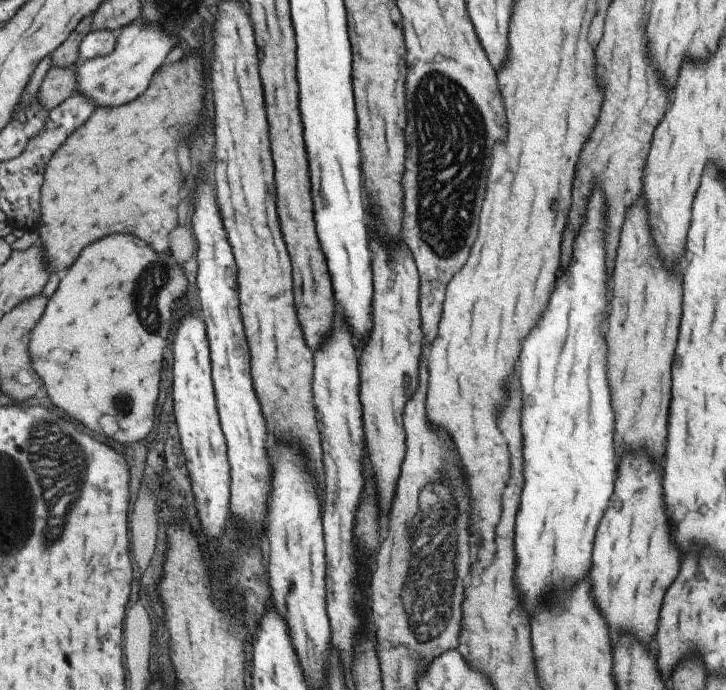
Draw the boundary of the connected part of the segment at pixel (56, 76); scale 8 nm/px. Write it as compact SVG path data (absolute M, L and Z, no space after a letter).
M71 64L65 68L57 68L57 66L52 65L48 68L35 94L45 110L50 111L55 108L77 90L75 67L75 64Z

